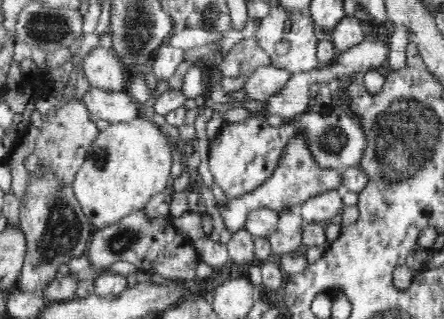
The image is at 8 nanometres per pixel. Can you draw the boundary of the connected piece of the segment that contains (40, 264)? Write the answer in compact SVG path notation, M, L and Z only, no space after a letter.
M38 157L38 168L29 176L18 211L18 224L27 239L27 252L16 288L22 292L39 293L48 281L59 274L60 265L85 254L95 229L76 199L73 184L65 183L48 160Z

